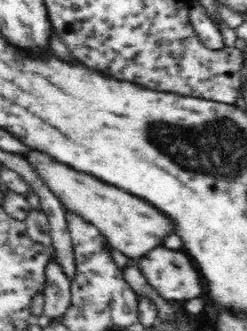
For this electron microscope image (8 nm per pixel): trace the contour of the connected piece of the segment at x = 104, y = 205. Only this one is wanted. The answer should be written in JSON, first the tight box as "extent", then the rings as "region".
{"extent":[21,148,172,260],"region":[[[29,148],[21,155],[28,160],[33,171],[41,177],[42,183],[66,209],[95,225],[100,234],[108,237],[108,244],[126,257],[134,260],[141,258],[148,251],[160,246],[164,237],[172,233],[172,225],[168,225],[168,221],[164,221],[164,217],[160,217],[160,213],[152,209],[153,205],[140,201],[138,197],[132,197],[131,193],[60,163],[43,150]]]}

